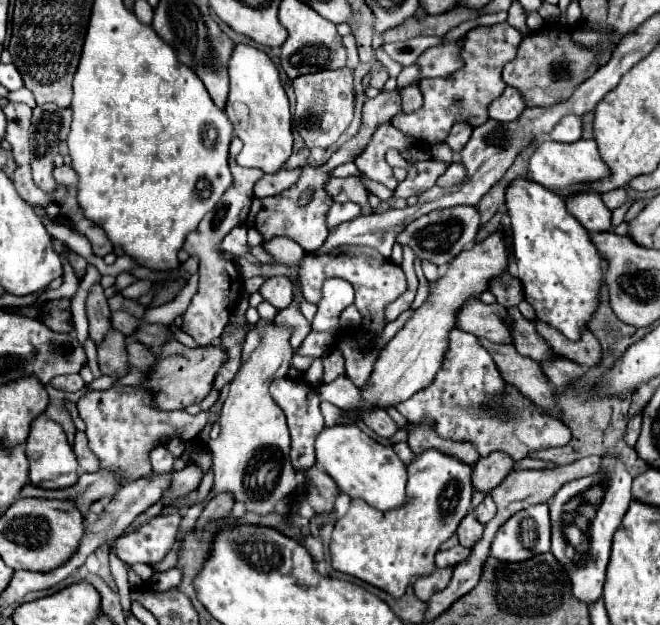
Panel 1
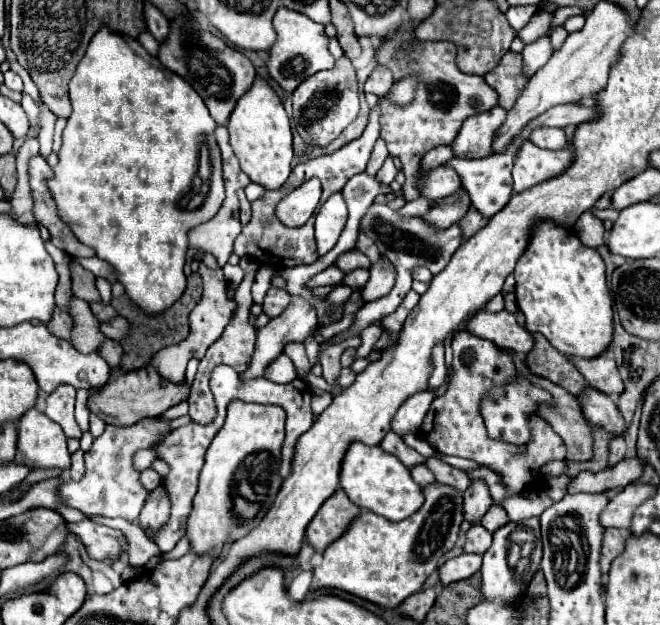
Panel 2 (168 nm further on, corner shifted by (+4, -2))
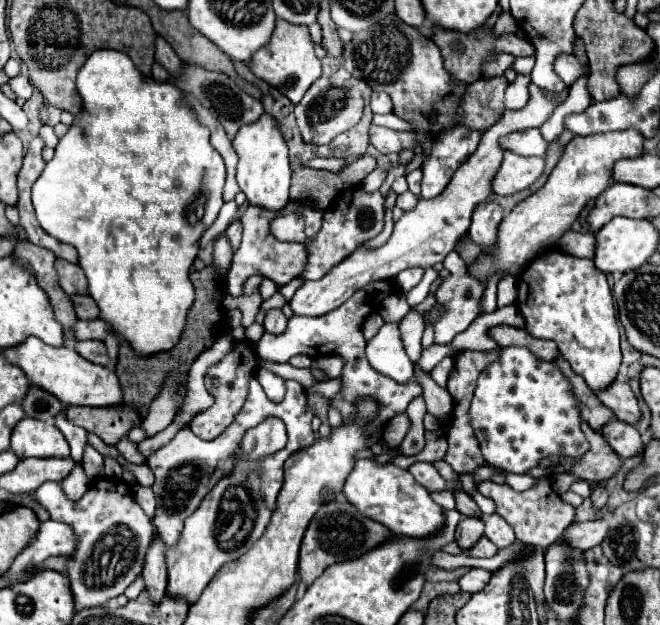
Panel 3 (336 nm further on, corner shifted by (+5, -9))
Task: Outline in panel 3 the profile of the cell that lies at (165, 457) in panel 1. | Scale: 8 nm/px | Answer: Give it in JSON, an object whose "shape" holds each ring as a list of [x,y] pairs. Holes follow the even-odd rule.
{"shape":[[[136,484],[136,486],[132,486],[132,496],[134,496],[134,500],[142,506],[142,510],[152,518],[152,516],[154,516],[154,506],[156,506],[152,488],[146,488],[146,486]]]}

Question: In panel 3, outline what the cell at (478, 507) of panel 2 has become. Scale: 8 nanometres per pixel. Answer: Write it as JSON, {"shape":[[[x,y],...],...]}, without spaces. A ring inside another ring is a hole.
{"shape":[[[464,516],[458,522],[458,528],[456,528],[456,542],[458,542],[460,548],[468,550],[480,540],[482,534],[484,534],[484,520],[482,518]]]}

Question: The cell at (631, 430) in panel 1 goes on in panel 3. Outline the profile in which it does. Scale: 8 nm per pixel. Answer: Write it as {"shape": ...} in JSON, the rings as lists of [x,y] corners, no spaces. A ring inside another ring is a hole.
{"shape":[[[596,486],[594,490],[592,490],[592,496],[590,496],[590,500],[594,502],[594,508],[602,508],[602,506],[606,506],[606,500],[608,500],[608,490],[606,490],[606,486]]]}

